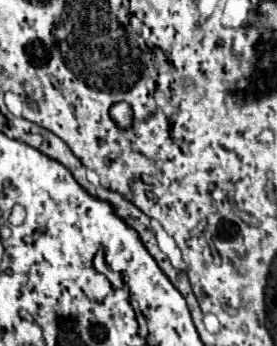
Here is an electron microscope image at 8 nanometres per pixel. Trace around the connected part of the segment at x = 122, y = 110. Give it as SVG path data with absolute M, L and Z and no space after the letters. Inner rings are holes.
M116 102L110 106L110 118L116 122L118 128L132 126L132 108L128 102Z

